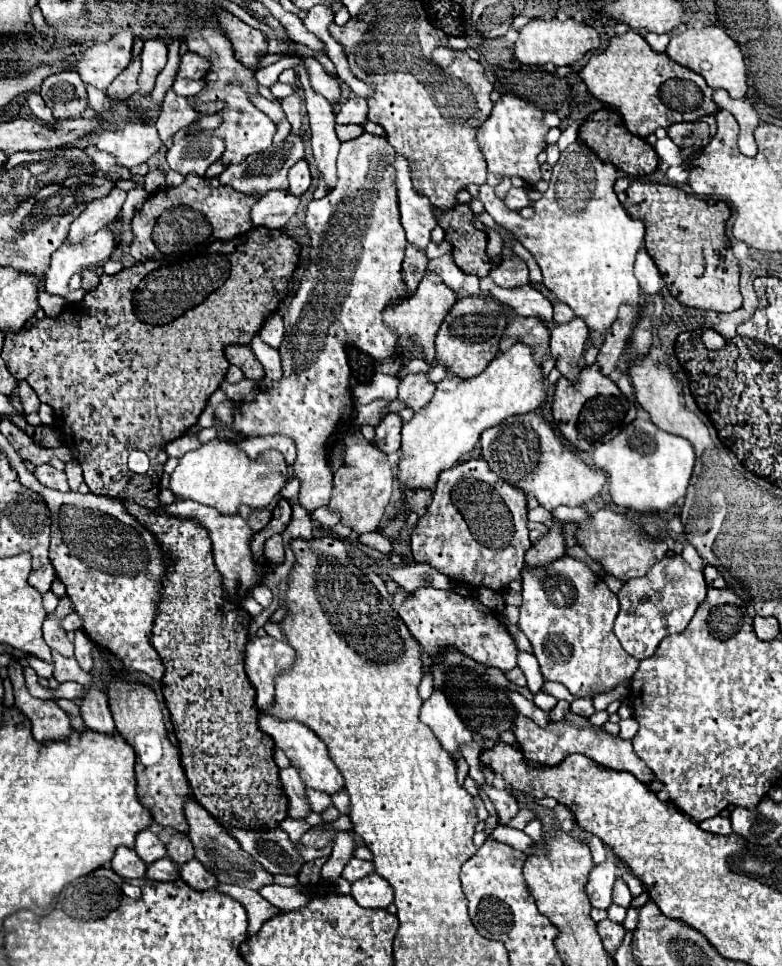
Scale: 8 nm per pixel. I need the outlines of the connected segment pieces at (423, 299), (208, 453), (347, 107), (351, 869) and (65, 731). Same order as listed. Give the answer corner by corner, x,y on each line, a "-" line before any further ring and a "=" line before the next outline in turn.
429,272
429,274
425,274
425,278
421,280
417,292
409,300
387,306
383,310
383,322
387,322
387,326
391,326
399,332
399,352
401,350
405,352
411,346
411,340
415,340
423,346
425,356
427,356
425,358
427,364
431,364
431,360
435,358
435,334
437,334
445,314
451,310
451,306
455,304
457,298
459,296
435,272
=
211,440
197,448
195,452
189,452
179,460
179,466
171,474
171,490
179,500
195,500
205,506
213,506
221,510
223,514
237,514
239,504
247,504
249,508
267,508
279,494
279,490
287,484
287,464
281,452
267,450
257,460
251,460
235,442
231,440
=
357,96
357,98
343,102
335,120
337,120
337,124
365,124
365,120
367,120
367,100
=
351,858
351,862
345,866
341,876
345,880
349,880
349,882
355,882
355,880
361,880
361,878
369,876
371,872
375,872
371,862
365,862
365,860
359,860
359,858
=
11,658
7,668
9,668
11,684
13,684
15,708
31,720
35,738
37,740
67,738
73,732
67,714
53,700
39,700
27,692
23,670
21,670
21,664
17,658

